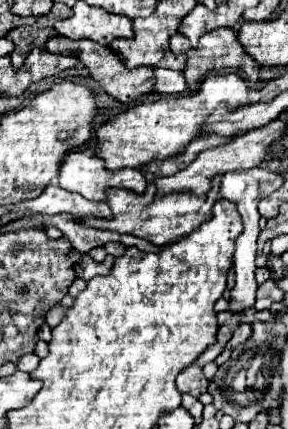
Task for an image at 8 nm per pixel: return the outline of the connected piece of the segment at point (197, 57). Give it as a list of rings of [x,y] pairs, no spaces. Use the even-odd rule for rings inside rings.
[[[214,29],[200,37],[198,47],[192,49],[188,37],[176,33],[170,37],[174,53],[186,53],[188,65],[184,69],[188,87],[196,87],[202,77],[220,69],[242,69],[248,63],[248,55],[238,41],[234,29]]]

